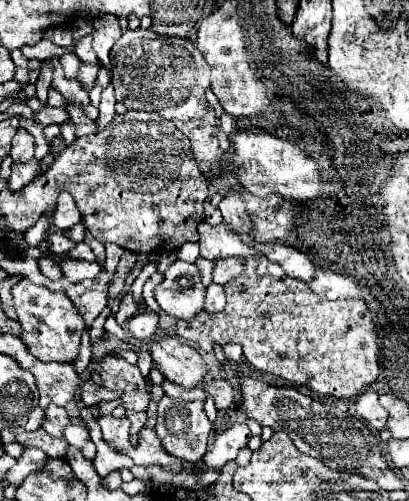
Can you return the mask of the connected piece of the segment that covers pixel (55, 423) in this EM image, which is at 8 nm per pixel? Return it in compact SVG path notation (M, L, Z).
M50 403L46 409L44 409L44 423L42 423L42 429L48 433L48 435L54 435L54 437L62 437L62 429L70 425L70 419L66 415L66 409L64 407L56 407L54 403Z

